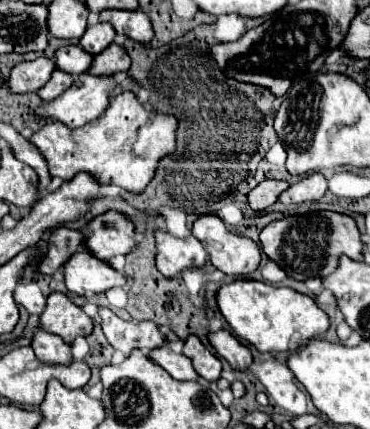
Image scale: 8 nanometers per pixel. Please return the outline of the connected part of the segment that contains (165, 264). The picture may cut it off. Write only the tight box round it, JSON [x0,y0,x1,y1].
[155,231,207,279]

